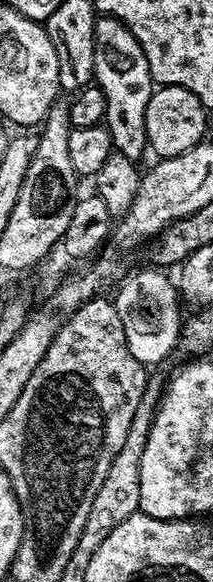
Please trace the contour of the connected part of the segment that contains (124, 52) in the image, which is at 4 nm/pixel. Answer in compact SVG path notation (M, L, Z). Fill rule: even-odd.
M100 16L95 22L95 75L94 84L105 95L107 116L105 128L111 133L114 152L125 155L130 161L138 162L139 156L148 152L145 129L145 107L157 86L151 79L149 59L141 51L141 43L116 17Z

